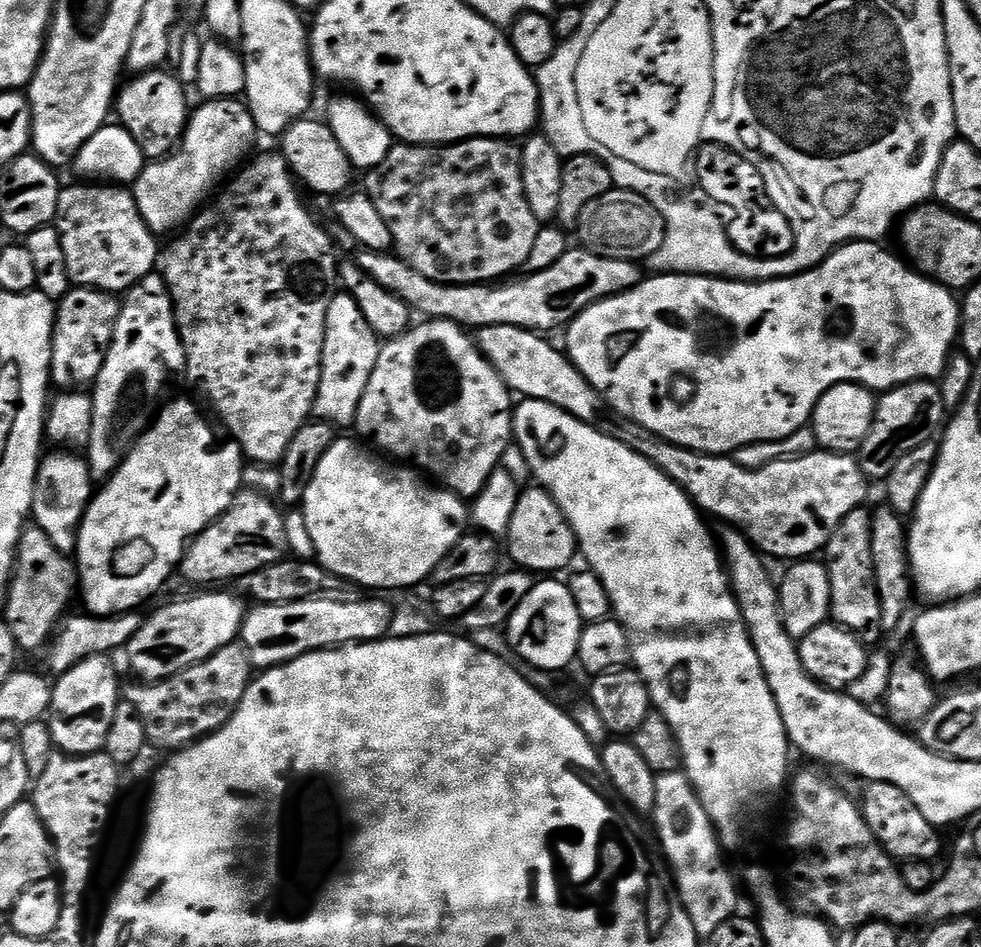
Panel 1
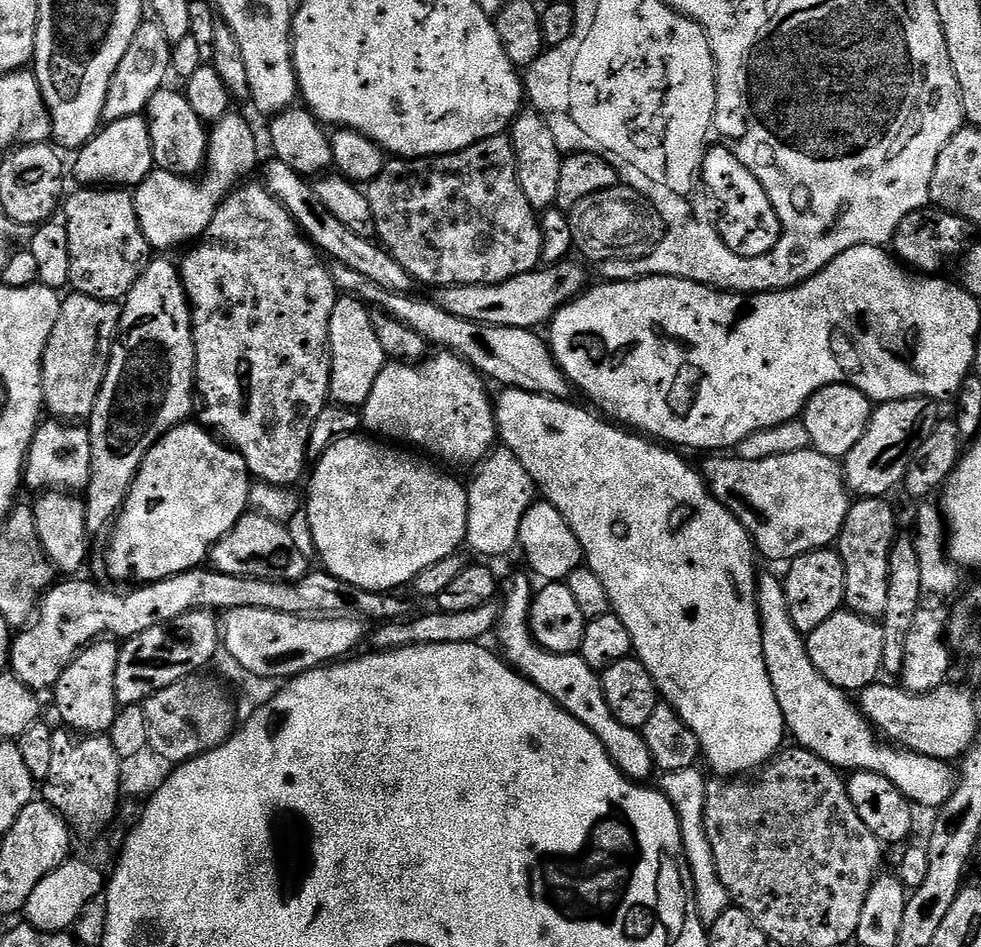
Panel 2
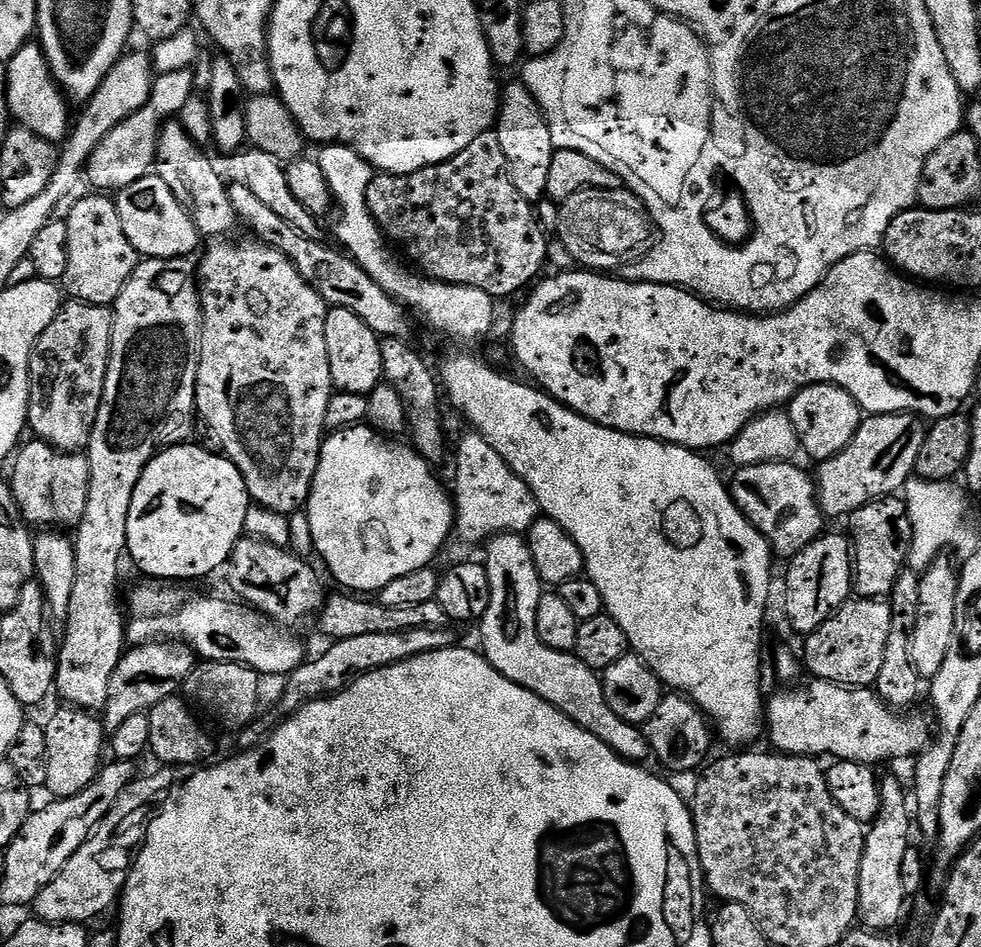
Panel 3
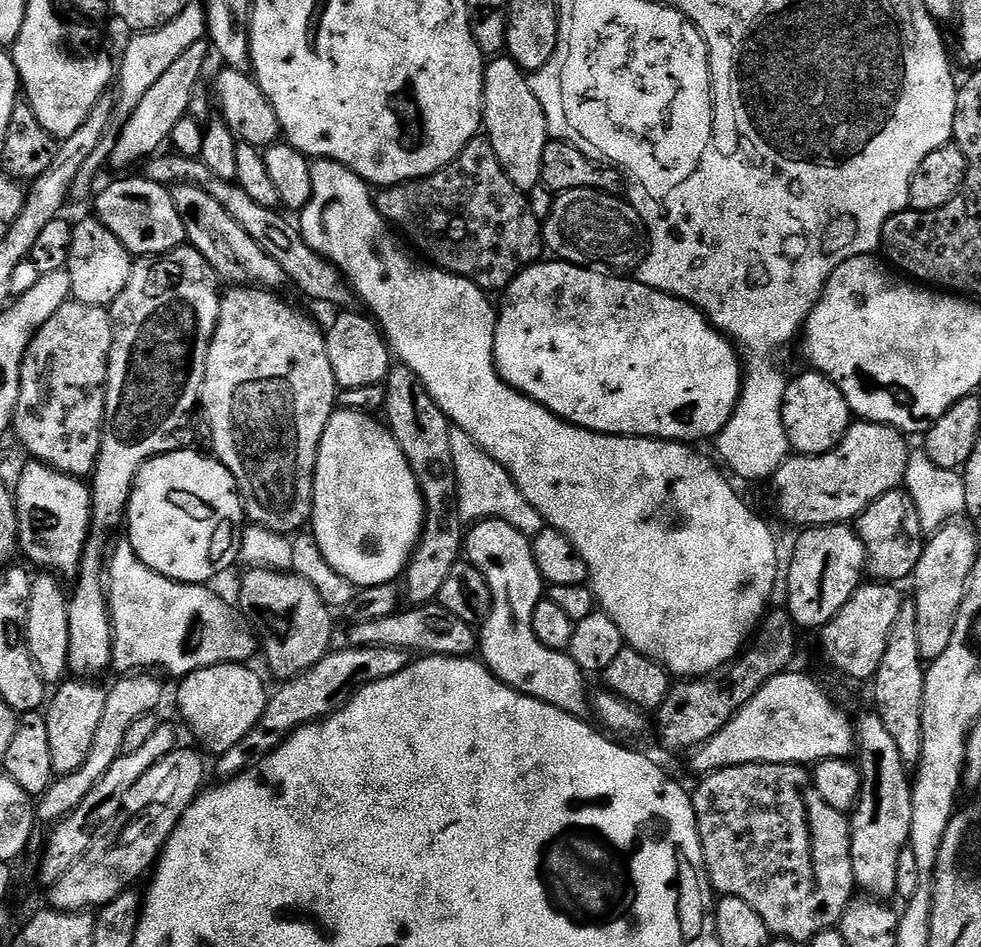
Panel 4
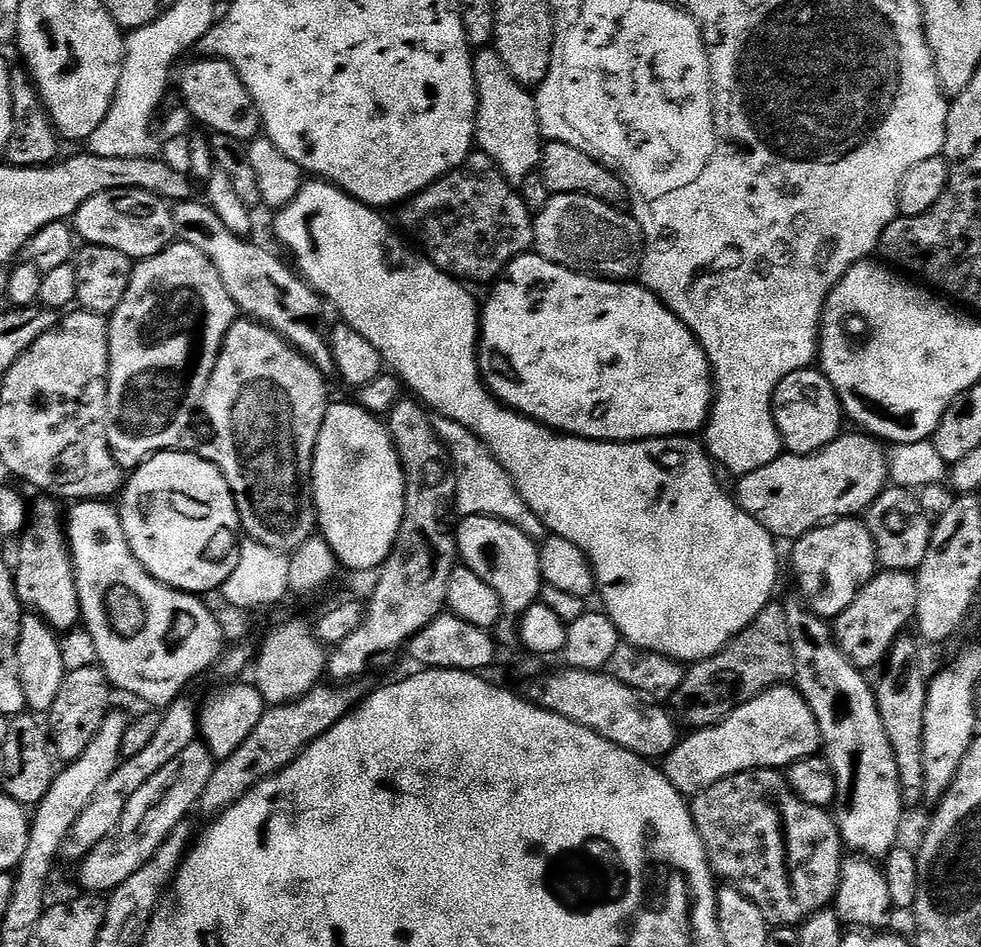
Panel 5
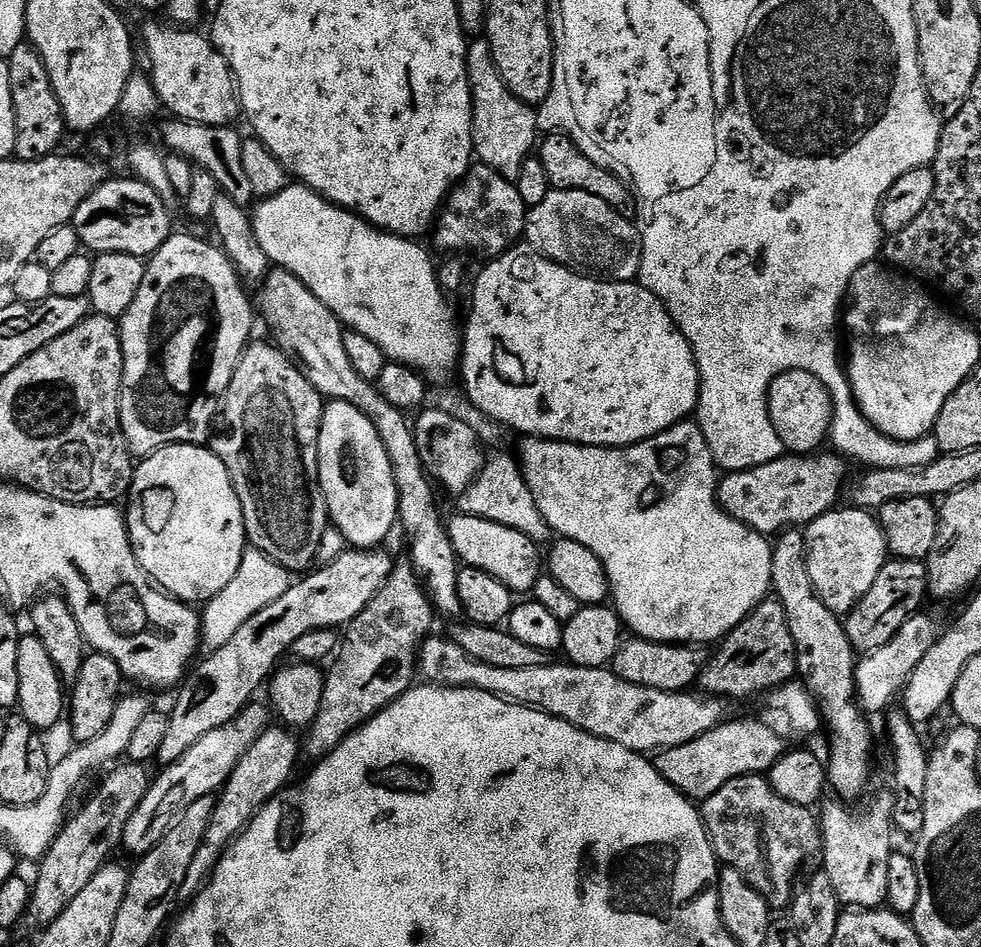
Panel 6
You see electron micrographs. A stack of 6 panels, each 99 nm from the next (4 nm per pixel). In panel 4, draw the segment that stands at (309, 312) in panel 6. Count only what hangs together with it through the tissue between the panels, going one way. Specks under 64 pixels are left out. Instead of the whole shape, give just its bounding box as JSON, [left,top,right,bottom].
[171,186,289,290]

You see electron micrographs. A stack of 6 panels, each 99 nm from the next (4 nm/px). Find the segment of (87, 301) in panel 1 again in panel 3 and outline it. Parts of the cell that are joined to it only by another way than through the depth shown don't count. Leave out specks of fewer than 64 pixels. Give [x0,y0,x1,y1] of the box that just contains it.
[31,302,112,453]

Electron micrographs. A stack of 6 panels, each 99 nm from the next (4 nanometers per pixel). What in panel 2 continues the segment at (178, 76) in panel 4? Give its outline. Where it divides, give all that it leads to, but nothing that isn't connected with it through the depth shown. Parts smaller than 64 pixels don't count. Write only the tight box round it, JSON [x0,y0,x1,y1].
[74,115,154,187]

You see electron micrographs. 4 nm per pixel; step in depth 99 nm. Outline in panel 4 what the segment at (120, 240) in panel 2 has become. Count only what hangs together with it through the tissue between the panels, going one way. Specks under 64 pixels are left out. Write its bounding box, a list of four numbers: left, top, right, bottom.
[67,218,134,308]

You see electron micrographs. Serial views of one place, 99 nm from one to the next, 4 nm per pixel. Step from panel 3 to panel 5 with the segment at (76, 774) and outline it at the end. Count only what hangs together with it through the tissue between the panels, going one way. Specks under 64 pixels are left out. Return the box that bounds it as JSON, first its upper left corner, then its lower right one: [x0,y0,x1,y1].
[50,664,114,762]

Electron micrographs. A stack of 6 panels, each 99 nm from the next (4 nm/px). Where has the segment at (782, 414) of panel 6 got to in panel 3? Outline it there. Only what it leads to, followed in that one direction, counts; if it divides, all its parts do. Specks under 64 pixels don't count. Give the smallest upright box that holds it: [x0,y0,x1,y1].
[786,384,862,462]

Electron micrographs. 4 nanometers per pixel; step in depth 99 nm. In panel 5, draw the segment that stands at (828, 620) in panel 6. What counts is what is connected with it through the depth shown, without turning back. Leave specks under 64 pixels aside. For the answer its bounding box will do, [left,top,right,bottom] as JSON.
[784,599,906,858]

